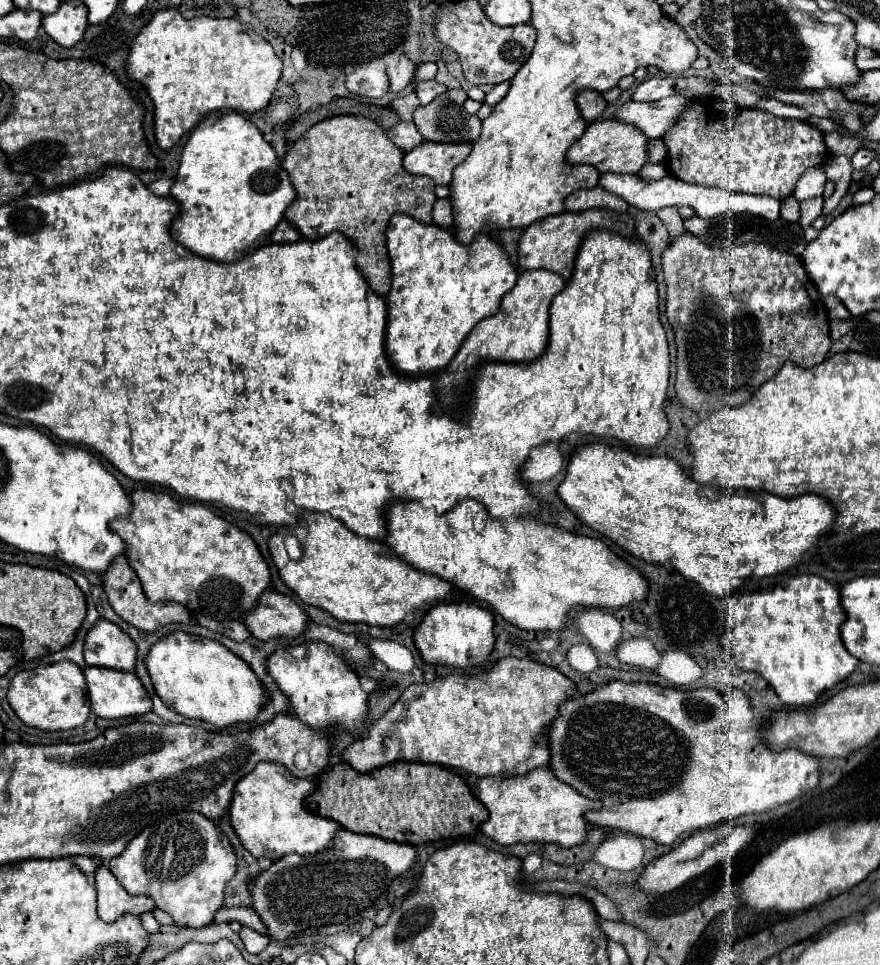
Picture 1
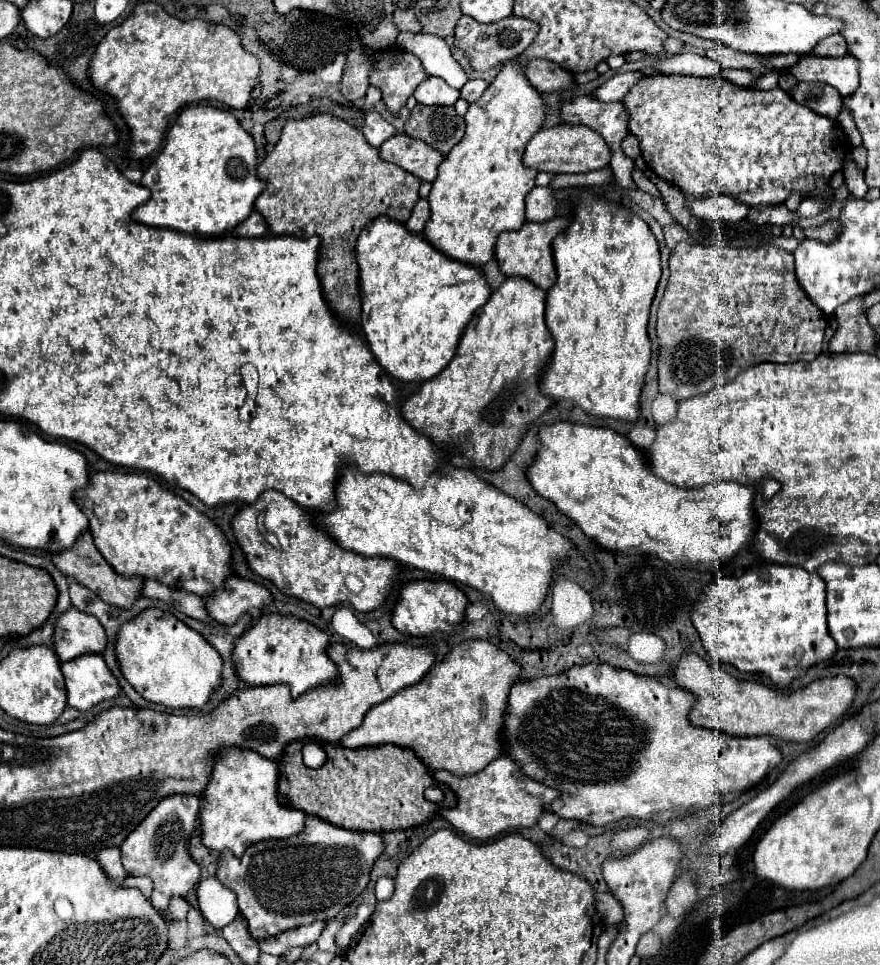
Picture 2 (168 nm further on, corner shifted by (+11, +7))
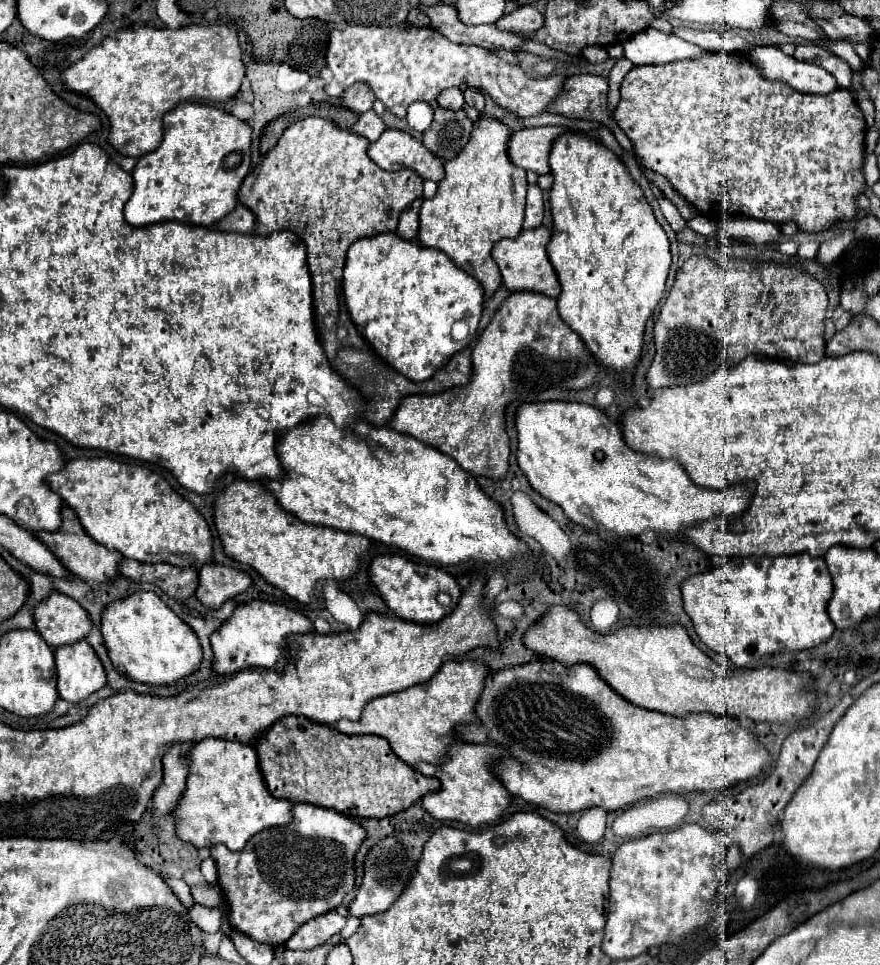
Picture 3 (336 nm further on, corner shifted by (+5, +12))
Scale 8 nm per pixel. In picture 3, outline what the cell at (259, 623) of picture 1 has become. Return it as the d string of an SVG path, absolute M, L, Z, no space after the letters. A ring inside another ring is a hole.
M205 564L199 570L197 598L209 608L219 608L223 602L247 592L253 586L253 578L237 568L221 564Z

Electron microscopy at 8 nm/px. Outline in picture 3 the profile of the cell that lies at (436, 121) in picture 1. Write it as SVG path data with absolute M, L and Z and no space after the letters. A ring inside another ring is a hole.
M435 108L431 126L423 132L423 144L435 156L449 160L453 158L471 136L471 120L463 110L445 110Z

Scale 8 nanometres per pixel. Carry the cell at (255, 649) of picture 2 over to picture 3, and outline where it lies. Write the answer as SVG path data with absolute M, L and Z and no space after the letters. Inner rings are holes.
M253 600L241 604L231 620L227 620L215 634L211 634L211 646L215 652L213 670L217 674L233 674L245 668L275 668L285 656L285 640L295 632L315 632L311 620L285 604L273 604L265 600Z

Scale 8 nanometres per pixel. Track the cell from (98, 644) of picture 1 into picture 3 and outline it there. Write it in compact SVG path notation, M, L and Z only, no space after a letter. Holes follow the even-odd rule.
M53 592L35 610L35 624L39 634L51 648L71 646L73 642L85 640L91 632L91 616L73 598Z

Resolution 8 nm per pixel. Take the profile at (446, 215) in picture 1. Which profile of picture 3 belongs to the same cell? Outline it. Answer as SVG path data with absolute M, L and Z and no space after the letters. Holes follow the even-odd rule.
M417 198L417 200L411 202L411 206L401 214L401 218L399 218L399 226L397 226L399 236L403 236L403 238L407 238L407 240L415 240L415 238L417 238L421 204L423 204L423 198Z

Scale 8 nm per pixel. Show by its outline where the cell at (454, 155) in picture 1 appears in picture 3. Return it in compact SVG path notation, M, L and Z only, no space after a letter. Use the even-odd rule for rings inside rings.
M385 130L381 138L369 146L367 154L383 170L409 168L423 180L433 182L441 182L445 176L443 162L403 130Z

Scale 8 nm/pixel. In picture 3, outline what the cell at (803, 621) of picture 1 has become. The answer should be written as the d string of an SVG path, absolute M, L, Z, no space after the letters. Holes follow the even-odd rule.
M795 554L795 556L777 556L777 558L742 558L741 564L737 564L733 561L727 561L725 564L719 567L713 567L711 570L705 572L705 574L695 574L691 578L687 578L683 584L681 584L681 594L683 594L683 606L685 606L685 612L689 614L701 642L711 648L711 650L717 650L721 654L725 654L727 658L731 658L731 662L735 666L747 666L755 660L759 660L761 656L772 655L776 652L785 650L811 650L823 642L827 642L827 638L835 632L835 626L827 614L827 604L831 600L831 594L833 594L833 584L831 584L831 576L829 576L829 570L825 566L825 560L823 558L811 558L809 554Z

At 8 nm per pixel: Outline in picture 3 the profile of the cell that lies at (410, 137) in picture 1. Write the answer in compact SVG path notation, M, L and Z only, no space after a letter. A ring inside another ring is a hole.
M375 100L373 110L363 112L363 114L359 116L359 120L353 124L351 130L353 130L355 134L361 134L361 136L369 138L371 142L379 140L379 136L381 136L383 130L385 130L385 122L383 122L383 118L381 118L383 112L385 112L385 106L383 106L379 100Z

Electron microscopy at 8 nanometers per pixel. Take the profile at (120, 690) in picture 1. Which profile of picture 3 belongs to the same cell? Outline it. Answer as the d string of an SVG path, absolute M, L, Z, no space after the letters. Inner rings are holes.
M85 640L55 650L55 664L57 690L59 696L67 702L83 702L85 698L107 686L103 664Z

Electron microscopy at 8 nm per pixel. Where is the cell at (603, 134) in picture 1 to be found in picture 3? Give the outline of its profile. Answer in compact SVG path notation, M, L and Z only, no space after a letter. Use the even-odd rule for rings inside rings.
M539 126L539 128L523 128L515 132L509 140L511 162L523 170L547 174L551 170L549 150L553 142L565 132L567 132L565 126Z

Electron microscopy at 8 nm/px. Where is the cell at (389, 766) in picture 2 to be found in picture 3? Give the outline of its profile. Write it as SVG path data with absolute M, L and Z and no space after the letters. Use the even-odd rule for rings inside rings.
M285 716L275 726L261 736L257 742L257 754L263 778L267 788L275 798L286 799L291 802L307 802L323 808L333 808L339 814L351 818L389 818L411 808L419 802L425 794L437 792L441 782L435 778L423 776L419 770L405 764L399 756L393 754L391 744L381 736L347 736L341 734L337 728L311 722L303 716Z

